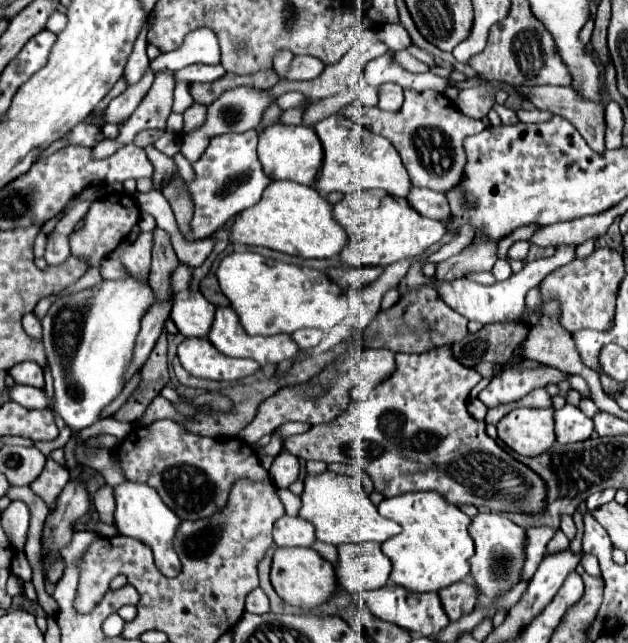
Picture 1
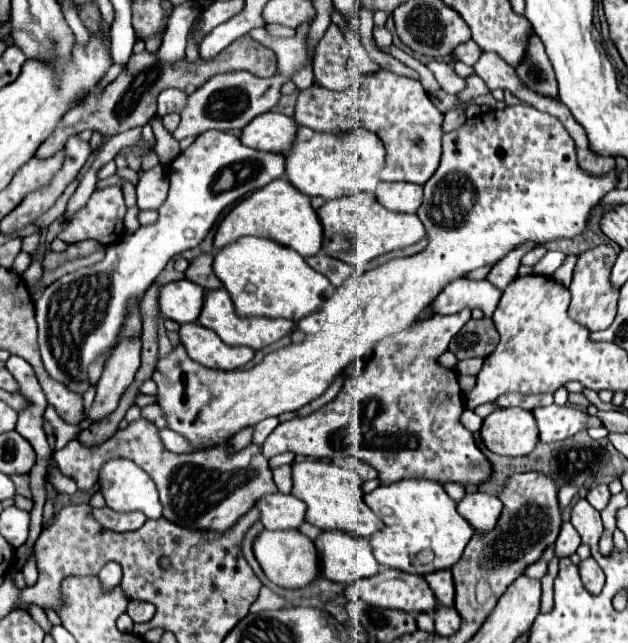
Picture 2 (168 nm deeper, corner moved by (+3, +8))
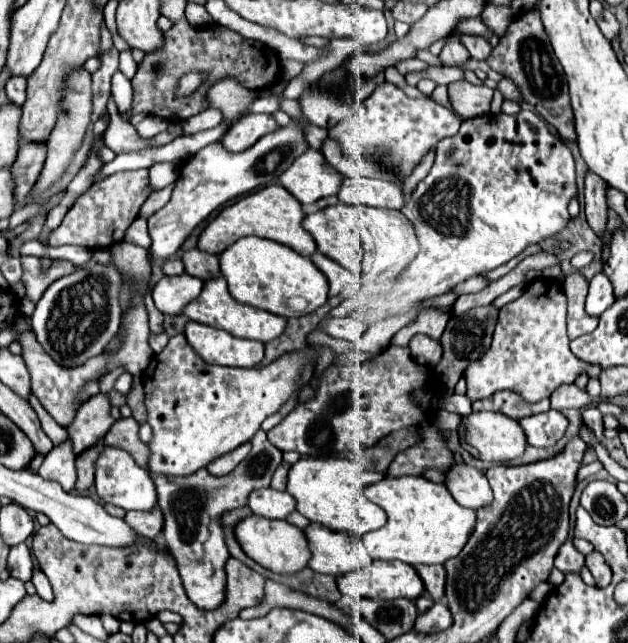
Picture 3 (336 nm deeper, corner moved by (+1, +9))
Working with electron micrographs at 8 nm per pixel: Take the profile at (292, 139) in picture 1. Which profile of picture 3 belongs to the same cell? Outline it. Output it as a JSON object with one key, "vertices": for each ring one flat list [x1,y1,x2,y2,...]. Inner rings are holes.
{"vertices":[[245,115,239,121,235,121,229,131,223,137,223,145,229,151,245,151,251,145,255,145,263,135,277,131,279,125,273,119,273,115]]}

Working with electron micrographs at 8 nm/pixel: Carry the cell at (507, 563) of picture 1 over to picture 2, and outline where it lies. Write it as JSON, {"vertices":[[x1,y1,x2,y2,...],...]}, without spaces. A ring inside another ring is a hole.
{"vertices":[[465,492,463,500,457,504,457,510,479,534,485,534,497,524,501,506,503,504,499,502,499,498,487,492]]}

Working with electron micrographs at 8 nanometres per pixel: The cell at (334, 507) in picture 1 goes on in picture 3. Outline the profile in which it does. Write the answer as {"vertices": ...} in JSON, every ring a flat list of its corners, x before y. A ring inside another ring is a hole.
{"vertices":[[327,457,327,459,299,459,295,465,289,469,289,481,287,481,287,493,291,493,297,501,297,511,305,515,309,521,321,523,329,529,335,531,349,531,355,533,357,537,379,529,385,525,385,513,381,507,371,503,363,489,361,481,361,469,349,461,349,459,337,459,337,457]]}

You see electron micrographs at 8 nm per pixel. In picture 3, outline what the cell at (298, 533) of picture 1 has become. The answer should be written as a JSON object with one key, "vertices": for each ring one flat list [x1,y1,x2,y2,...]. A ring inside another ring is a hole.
{"vertices":[[257,489,249,497,249,507,255,515,265,519,287,519,289,513,295,511,297,501,289,493,281,493,275,489]]}

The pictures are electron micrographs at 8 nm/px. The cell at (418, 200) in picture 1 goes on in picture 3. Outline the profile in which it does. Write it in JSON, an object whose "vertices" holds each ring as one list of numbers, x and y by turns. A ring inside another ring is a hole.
{"vertices":[[345,177,337,195,343,203,371,205,383,209,401,209,405,205,405,193,401,185,369,177]]}

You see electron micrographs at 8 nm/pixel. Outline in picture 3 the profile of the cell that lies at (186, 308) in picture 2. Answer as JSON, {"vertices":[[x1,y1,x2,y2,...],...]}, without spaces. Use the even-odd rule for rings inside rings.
{"vertices":[[187,273,175,277,163,277,151,291,155,307,165,315,181,315,183,309,199,297,203,281]]}

